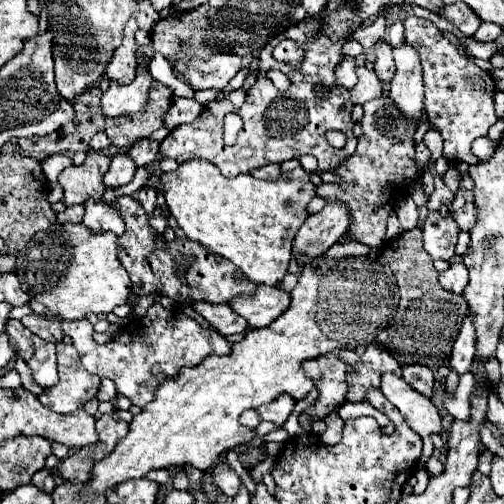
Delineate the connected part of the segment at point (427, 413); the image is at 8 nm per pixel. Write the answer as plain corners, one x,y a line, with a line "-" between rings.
395,374
381,376
381,392
401,412
411,430
415,430
421,436
423,448
416,468
424,465
435,449
431,434
439,434
443,430
437,408
429,398
415,392
409,384
403,382
403,378
397,378

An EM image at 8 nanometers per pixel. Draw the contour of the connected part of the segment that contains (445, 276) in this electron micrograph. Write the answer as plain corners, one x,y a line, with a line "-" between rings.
453,262
445,272
439,274
439,284
445,290
451,290
455,294
463,294
467,286
467,270
463,262

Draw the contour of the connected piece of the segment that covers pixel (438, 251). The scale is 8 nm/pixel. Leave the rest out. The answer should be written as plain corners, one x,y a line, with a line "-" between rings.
429,212
423,224
423,248
433,260
453,260
455,244
459,236
459,226
453,216
441,216
439,212

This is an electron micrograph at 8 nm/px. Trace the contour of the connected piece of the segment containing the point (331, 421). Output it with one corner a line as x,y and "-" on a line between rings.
335,408
327,418
325,418
325,424
327,424
327,430
325,434
321,436
321,442
323,444
329,444
329,446
335,446
335,442
341,440
341,434
343,434
343,420
339,416
339,408

